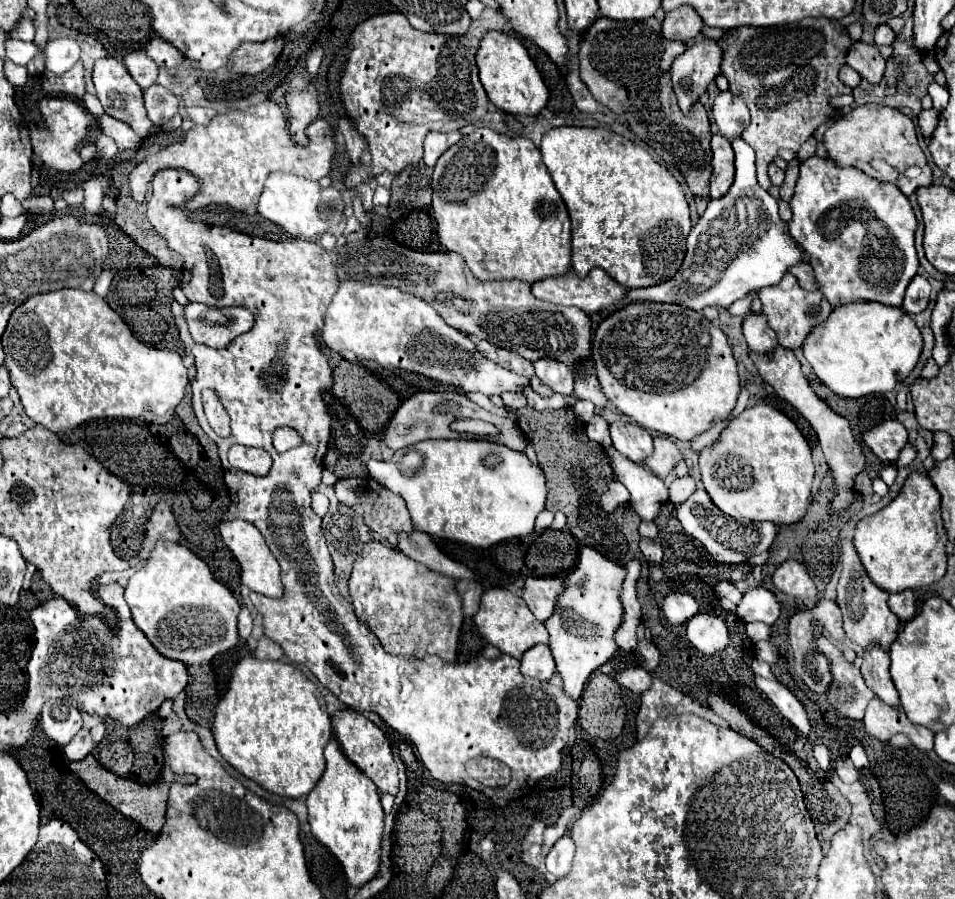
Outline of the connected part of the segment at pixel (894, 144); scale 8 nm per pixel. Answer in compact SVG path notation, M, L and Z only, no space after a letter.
M881 104L857 106L825 132L825 146L837 164L855 166L881 182L893 182L905 196L911 196L921 186L933 184L933 172L919 148L915 124L901 110Z

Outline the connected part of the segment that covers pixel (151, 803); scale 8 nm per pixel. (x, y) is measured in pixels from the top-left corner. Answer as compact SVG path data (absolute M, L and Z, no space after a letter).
M91 754L85 758L85 760L79 760L79 762L71 762L69 764L71 772L75 772L85 784L89 790L93 790L95 794L99 794L105 802L109 802L113 808L117 808L121 814L125 814L127 818L139 822L143 828L151 830L151 832L161 832L163 824L165 824L165 812L167 812L167 794L169 794L169 784L173 780L173 774L171 770L165 766L163 772L161 772L161 780L153 786L141 786L139 782L135 780L125 780L125 778L119 778L115 776L113 772L105 770Z

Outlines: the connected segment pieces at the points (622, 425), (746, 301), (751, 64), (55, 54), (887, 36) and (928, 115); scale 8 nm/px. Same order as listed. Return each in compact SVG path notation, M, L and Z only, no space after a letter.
M617 420L609 426L609 430L611 430L613 446L633 462L641 464L647 456L653 454L653 438L645 428L633 422Z
M749 294L749 296L745 296L743 300L737 300L737 302L733 302L727 310L733 314L733 316L743 316L745 312L749 312L749 308L751 308L751 298L753 298L753 294Z
M805 18L773 28L739 26L725 30L721 38L721 72L729 80L729 92L735 92L751 110L751 124L741 138L755 150L757 180L763 190L773 186L767 176L767 164L773 162L777 150L799 150L795 142L779 146L779 136L811 136L833 112L829 98L851 94L851 88L837 78L851 46L853 40L845 26L829 18Z
M73 38L51 40L47 42L45 56L47 56L45 70L53 74L65 74L79 60L79 44Z
M887 24L877 26L877 30L875 30L875 44L877 46L891 46L895 42L895 38L897 38L897 34Z
M923 110L923 112L919 114L919 126L921 126L923 136L931 138L933 128L937 126L937 110Z

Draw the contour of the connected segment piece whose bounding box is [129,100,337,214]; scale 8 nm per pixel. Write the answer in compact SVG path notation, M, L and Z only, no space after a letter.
M265 100L249 108L245 114L239 110L217 114L209 126L197 124L187 130L187 138L183 142L171 144L153 156L147 156L129 174L129 190L133 200L141 204L145 200L147 184L159 170L183 168L191 172L201 186L195 198L185 204L185 210L197 210L207 204L229 204L241 212L255 214L261 188L271 172L279 170L309 180L321 180L327 176L331 170L331 158L335 154L335 134L337 130L333 130L325 118L317 118L307 128L309 146L301 148L287 132L287 120L281 108L275 102Z

